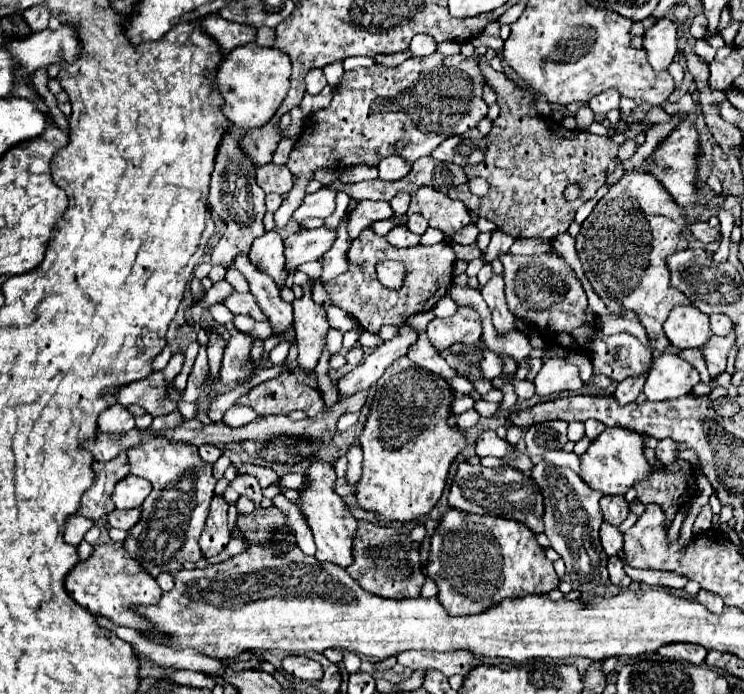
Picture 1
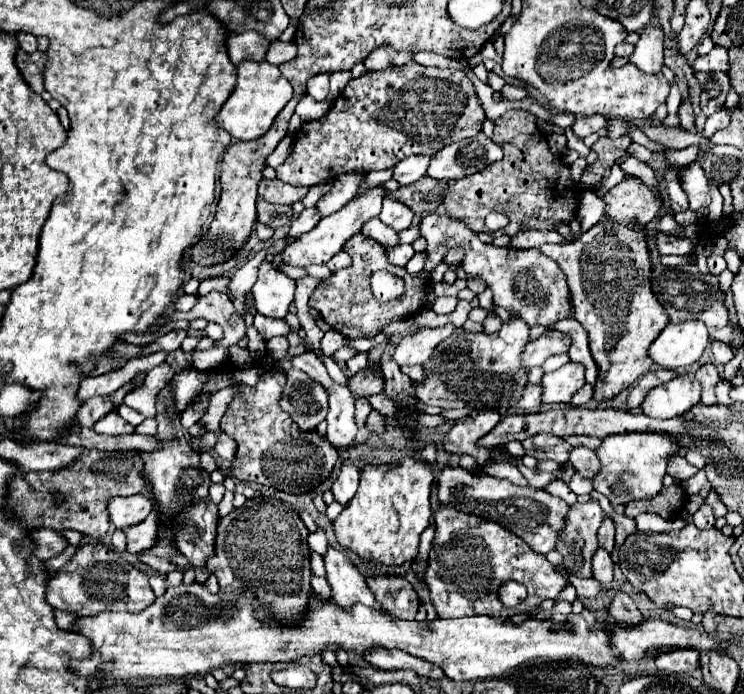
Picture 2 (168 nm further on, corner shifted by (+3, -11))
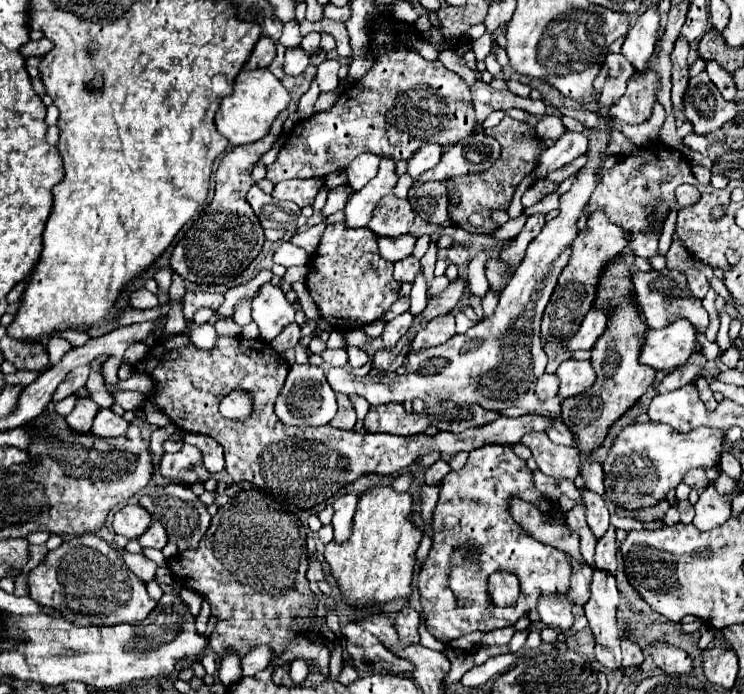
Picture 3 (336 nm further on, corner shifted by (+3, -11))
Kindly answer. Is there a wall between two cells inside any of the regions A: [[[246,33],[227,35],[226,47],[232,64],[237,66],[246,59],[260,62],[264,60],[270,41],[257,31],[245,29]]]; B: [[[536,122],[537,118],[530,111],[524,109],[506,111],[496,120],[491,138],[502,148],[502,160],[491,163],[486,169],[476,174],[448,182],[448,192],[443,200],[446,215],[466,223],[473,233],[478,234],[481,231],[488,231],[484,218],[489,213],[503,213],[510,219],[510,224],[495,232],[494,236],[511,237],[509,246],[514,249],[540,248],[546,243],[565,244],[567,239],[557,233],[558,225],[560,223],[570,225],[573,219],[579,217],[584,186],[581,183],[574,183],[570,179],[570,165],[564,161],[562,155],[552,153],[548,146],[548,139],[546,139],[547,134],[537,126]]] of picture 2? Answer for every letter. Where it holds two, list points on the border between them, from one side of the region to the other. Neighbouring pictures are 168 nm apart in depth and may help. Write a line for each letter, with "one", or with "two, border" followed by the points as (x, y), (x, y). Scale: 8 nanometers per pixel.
A: one
B: two, border (556, 232), (529, 229), (519, 231), (511, 237)

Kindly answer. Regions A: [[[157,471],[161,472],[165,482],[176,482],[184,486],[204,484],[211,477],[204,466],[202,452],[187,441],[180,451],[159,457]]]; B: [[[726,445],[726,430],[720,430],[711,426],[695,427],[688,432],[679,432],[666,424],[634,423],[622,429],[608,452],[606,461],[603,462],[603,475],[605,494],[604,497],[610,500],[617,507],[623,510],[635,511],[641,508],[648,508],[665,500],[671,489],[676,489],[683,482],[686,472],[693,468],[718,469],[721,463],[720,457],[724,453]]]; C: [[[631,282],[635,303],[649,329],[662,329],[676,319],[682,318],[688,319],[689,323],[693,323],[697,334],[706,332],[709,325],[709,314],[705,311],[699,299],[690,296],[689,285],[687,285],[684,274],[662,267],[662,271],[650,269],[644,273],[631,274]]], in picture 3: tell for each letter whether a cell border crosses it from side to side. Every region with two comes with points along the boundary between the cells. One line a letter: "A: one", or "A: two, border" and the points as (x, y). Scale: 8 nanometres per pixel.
A: one
B: one
C: one

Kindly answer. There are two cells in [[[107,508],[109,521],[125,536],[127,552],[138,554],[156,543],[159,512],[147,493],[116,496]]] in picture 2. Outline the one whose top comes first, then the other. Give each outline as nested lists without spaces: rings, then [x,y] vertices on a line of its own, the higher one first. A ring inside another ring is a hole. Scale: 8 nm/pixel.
[[[147,493],[132,496],[116,496],[108,503],[109,521],[116,530],[124,527],[136,526],[144,521],[153,509],[153,503]]]
[[[153,506],[144,521],[136,526],[121,528],[121,532],[127,541],[127,552],[138,554],[150,549],[156,543],[159,532],[159,512],[156,506]]]

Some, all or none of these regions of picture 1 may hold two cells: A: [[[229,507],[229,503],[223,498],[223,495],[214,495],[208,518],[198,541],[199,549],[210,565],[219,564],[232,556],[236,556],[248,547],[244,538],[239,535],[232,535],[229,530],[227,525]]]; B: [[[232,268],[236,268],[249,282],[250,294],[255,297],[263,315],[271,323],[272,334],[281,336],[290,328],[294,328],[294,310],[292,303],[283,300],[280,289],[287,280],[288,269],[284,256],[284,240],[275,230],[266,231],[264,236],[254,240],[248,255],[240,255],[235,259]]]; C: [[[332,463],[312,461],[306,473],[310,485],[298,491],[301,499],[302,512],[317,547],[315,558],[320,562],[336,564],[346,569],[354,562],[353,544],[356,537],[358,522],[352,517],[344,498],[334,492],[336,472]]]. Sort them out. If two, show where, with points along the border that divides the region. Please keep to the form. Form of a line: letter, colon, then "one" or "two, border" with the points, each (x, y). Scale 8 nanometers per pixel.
A: two, border (232, 535), (227, 545), (221, 551), (215, 555), (205, 557)
B: two, border (248, 255), (248, 259), (267, 275), (279, 289)
C: one

